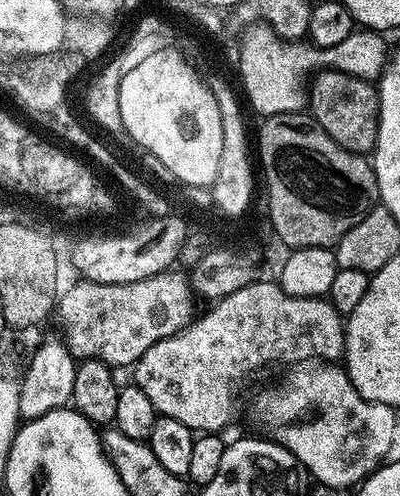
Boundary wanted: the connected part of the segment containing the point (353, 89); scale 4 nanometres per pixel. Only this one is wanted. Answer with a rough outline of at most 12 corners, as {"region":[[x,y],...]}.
{"region":[[322,69],[308,99],[332,141],[369,156],[378,140],[378,88]]}

